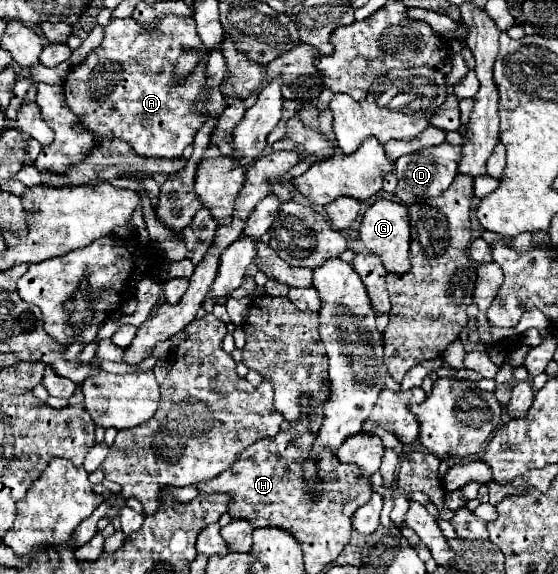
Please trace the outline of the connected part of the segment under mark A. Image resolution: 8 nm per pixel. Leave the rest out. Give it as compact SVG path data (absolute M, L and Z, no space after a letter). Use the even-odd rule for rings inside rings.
M164 16L158 30L148 34L142 26L138 26L132 18L112 18L112 22L104 28L104 42L86 56L84 62L76 64L64 82L66 102L72 112L78 114L78 122L74 124L76 132L86 132L96 140L128 140L128 144L142 158L182 158L182 150L192 144L196 132L206 122L206 116L194 112L198 102L208 100L208 84L206 84L206 60L210 50L204 50L202 40L198 40L198 30L192 18L184 16ZM184 52L196 52L198 64L188 78L176 82L174 64Z

